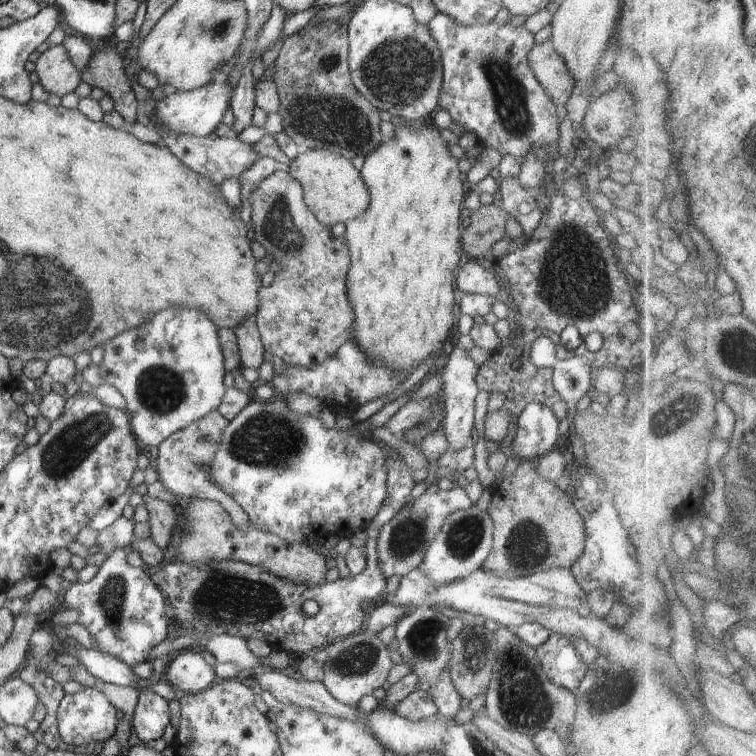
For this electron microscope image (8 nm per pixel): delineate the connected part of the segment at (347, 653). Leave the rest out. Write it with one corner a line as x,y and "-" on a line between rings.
366,630
345,636
324,648
328,651
326,662
322,663
322,682
326,690
341,703
351,707
357,707
362,696
372,694
376,688
380,688
388,672
392,668
392,660
388,654
388,648
380,641
375,634
370,634

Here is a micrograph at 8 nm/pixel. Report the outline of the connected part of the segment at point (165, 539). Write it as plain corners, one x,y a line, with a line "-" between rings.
144,495
145,509
149,512
147,522
150,527
150,536
162,550
171,543
174,528
176,528
176,512
174,506
167,501
153,499

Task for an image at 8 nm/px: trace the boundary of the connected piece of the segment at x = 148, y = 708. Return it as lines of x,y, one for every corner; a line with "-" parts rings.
141,690
132,718
133,736
136,741
147,743
162,738
170,722
168,701
160,695

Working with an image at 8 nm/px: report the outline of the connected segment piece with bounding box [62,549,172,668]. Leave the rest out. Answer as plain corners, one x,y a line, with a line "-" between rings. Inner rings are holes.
116,549
98,567
96,576
85,583
72,583
62,596
62,608
79,610
77,622
85,626
96,639
102,652
119,658
123,663
134,668
138,663
149,662
150,651
167,638
172,628
167,602
161,590
158,590
151,576
142,567
134,567
126,561
124,549

